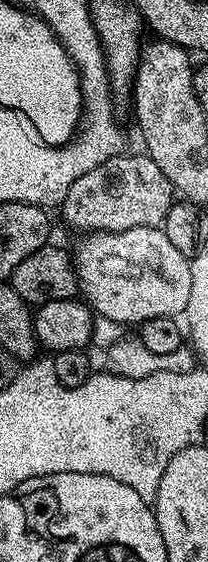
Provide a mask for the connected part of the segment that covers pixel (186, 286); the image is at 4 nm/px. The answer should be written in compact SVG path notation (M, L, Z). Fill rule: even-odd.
M132 227L132 231L115 233L88 233L72 249L74 274L78 276L78 288L85 304L97 315L114 319L125 327L138 327L142 322L161 317L177 318L188 307L188 295L191 294L191 258L184 256L168 240L165 228Z

